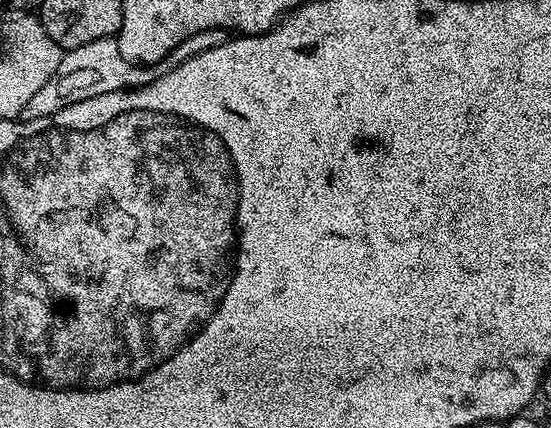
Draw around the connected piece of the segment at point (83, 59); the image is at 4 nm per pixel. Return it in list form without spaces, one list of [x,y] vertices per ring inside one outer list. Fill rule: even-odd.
[[[115,37],[94,39],[94,43],[82,43],[82,47],[74,47],[63,54],[57,73],[40,91],[31,96],[22,117],[23,120],[29,121],[54,115],[70,103],[78,103],[82,99],[94,99],[94,95],[106,95],[119,89],[134,89],[141,85],[148,85],[156,80],[157,76],[157,66],[135,65],[127,61],[122,51],[118,51]]]

